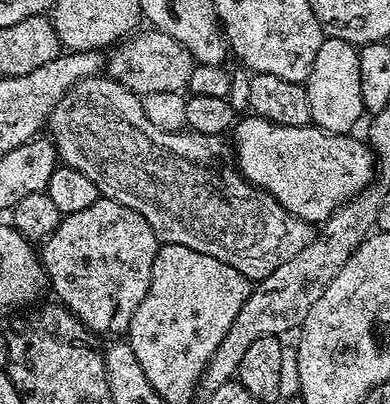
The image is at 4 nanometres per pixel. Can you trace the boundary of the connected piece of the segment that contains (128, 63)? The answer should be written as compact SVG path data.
M153 27L147 28L147 30L147 33L138 31L125 38L109 54L109 56L111 55L108 57L109 77L114 81L119 81L124 87L128 87L130 93L139 95L156 91L182 93L192 79L192 71L196 64L194 56L183 45L176 43L176 39L172 39L172 35L162 33Z

